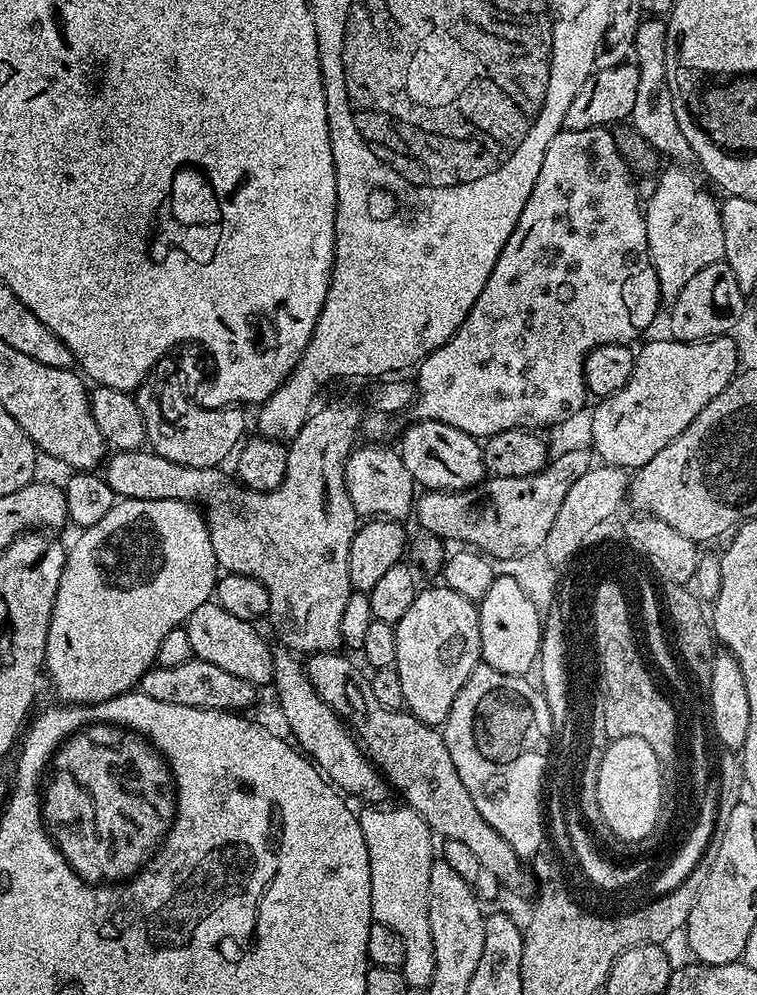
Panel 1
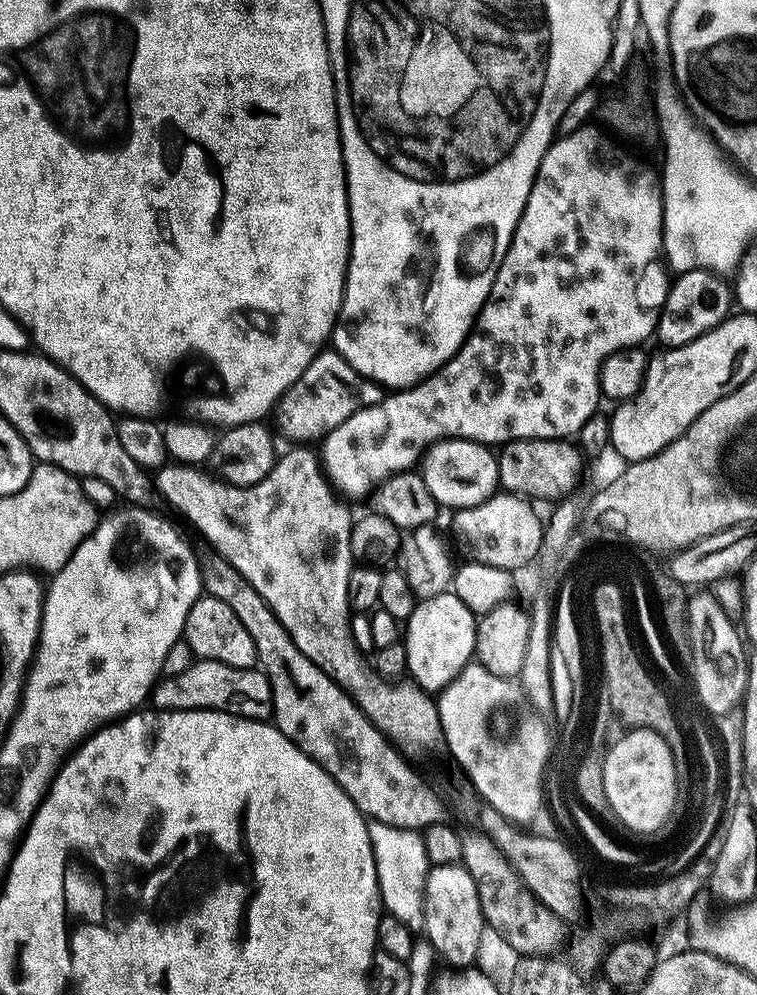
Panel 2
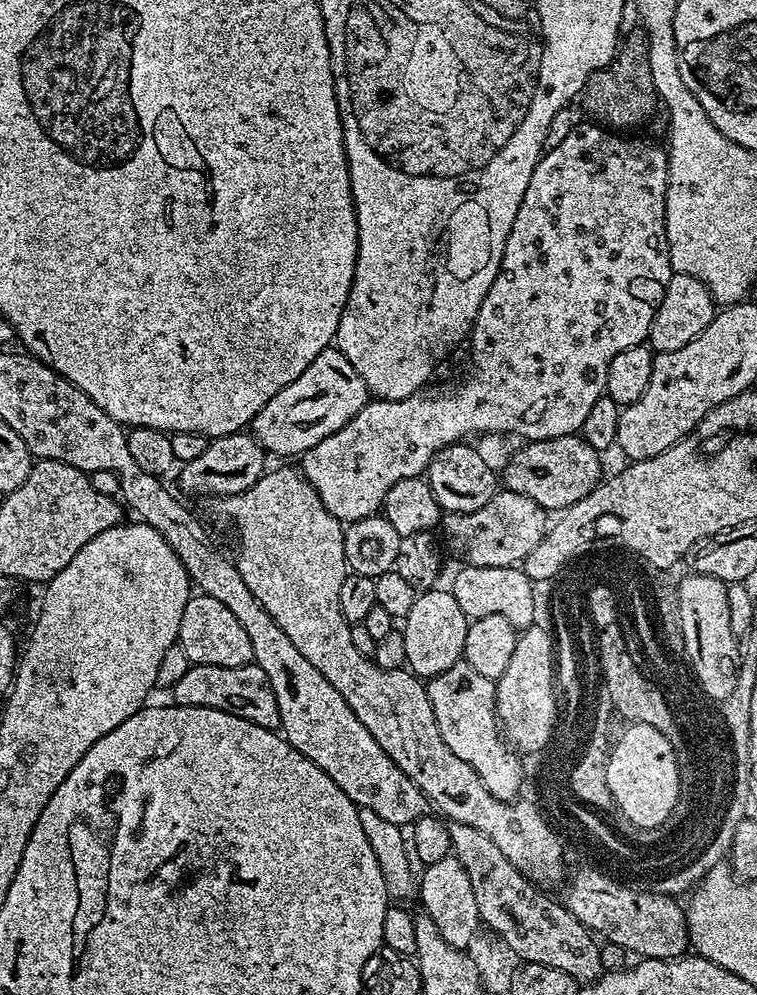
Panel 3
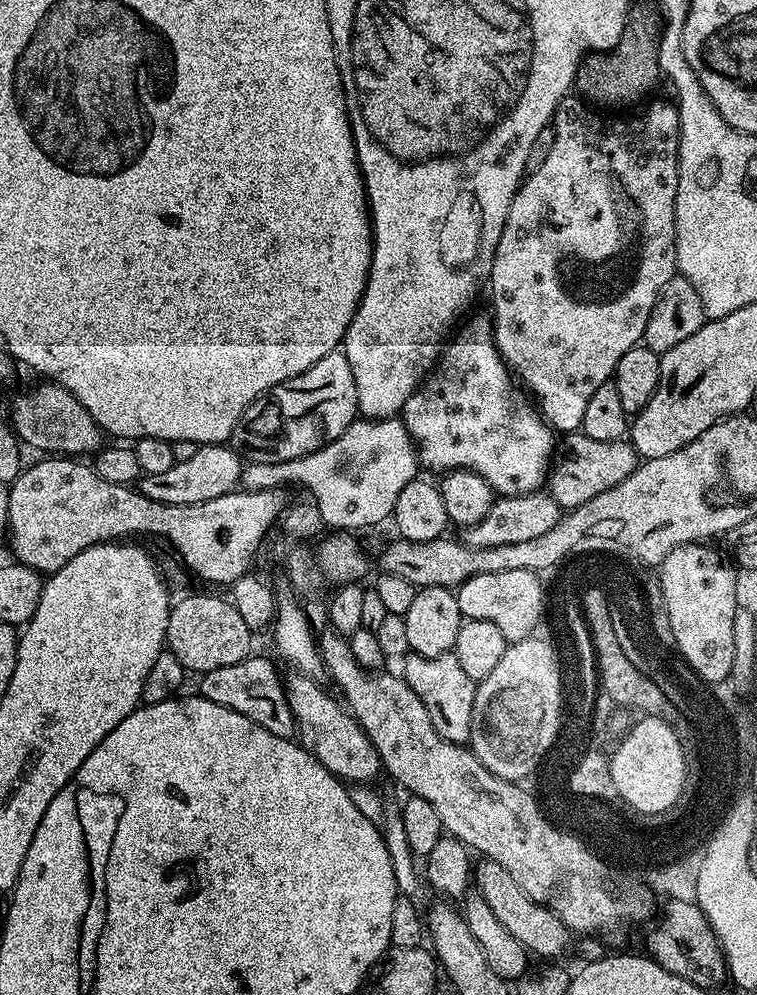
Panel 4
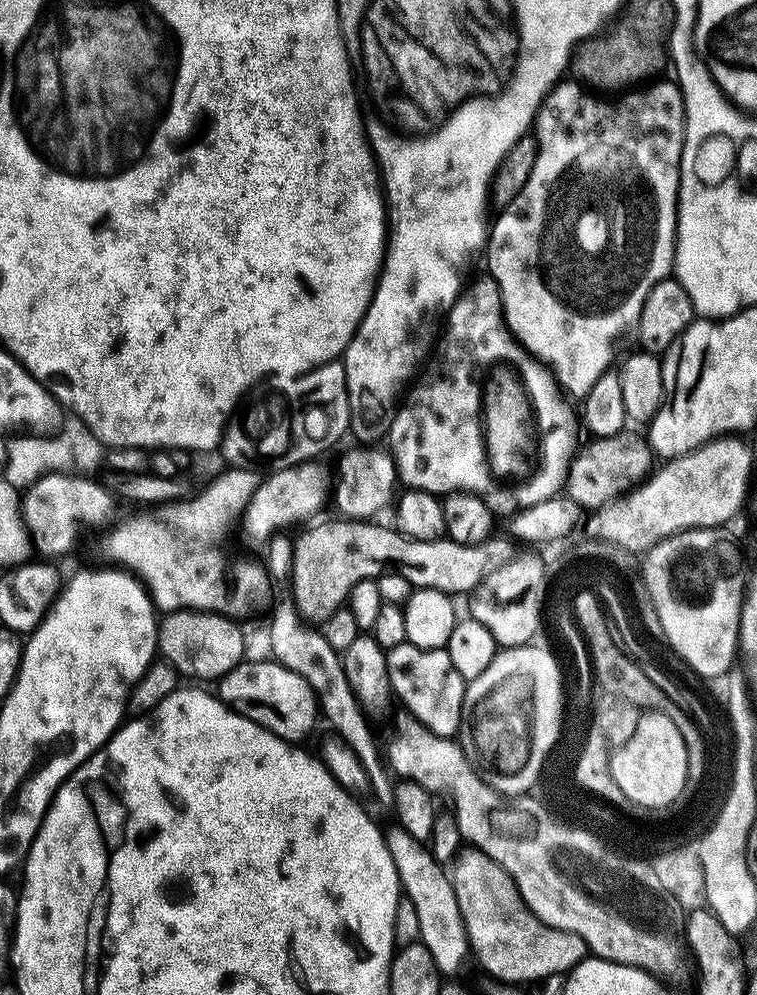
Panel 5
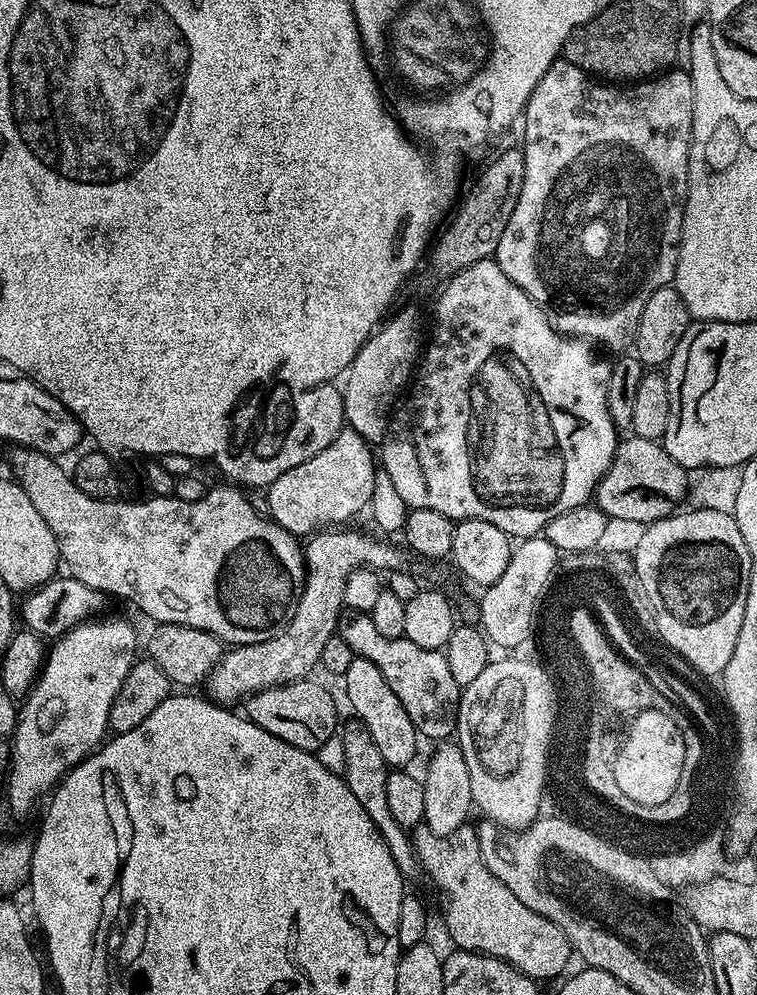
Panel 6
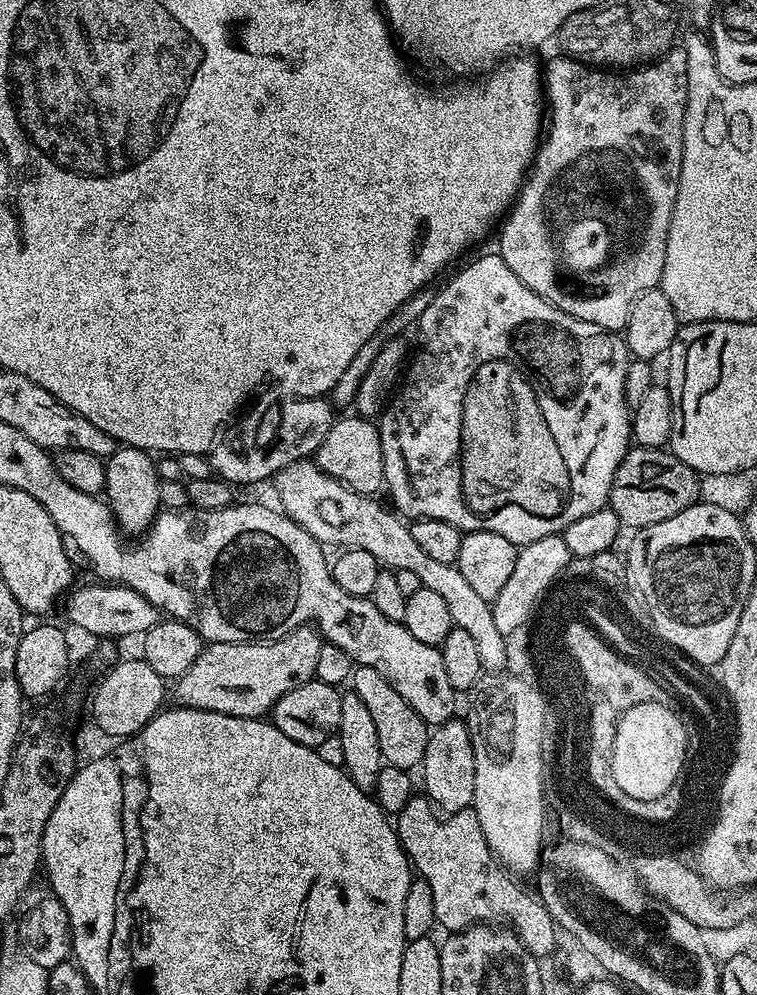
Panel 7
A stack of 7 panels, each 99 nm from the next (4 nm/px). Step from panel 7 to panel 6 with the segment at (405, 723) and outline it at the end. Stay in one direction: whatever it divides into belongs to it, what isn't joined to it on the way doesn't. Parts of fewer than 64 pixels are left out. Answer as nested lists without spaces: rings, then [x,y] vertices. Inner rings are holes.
[[[356,656],[354,662],[346,670],[342,678],[344,692],[348,695],[348,704],[353,708],[355,719],[362,721],[366,730],[378,746],[378,754],[382,754],[384,761],[393,769],[400,770],[416,756],[416,740],[418,733],[410,714],[406,714],[406,706],[398,702],[398,694],[390,690],[390,682],[382,678],[382,670],[374,666],[374,662],[362,656]]]

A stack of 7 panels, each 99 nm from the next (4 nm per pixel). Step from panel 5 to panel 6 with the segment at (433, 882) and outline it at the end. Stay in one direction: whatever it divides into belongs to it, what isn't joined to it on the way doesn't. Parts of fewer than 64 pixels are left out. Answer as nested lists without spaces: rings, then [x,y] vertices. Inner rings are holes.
[[[349,718],[345,724],[343,721],[339,735],[342,738],[342,747],[346,750],[346,766],[342,775],[350,786],[350,794],[354,794],[354,798],[358,798],[358,802],[362,805],[362,810],[370,814],[370,822],[374,822],[378,834],[382,834],[401,876],[411,878],[416,870],[418,871],[418,859],[409,829],[400,825],[390,810],[386,795],[386,778],[390,765],[384,761],[382,754],[378,754],[378,746],[374,743],[374,738],[370,736],[370,730],[366,730],[362,721],[355,718]]]

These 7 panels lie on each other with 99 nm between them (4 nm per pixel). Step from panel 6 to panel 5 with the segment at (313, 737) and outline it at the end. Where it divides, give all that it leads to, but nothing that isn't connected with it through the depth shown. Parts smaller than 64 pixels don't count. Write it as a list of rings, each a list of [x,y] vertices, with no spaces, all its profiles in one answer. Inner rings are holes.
[[[272,658],[267,660],[245,659],[218,681],[218,695],[229,708],[258,722],[270,734],[289,742],[304,742],[316,728],[318,720],[317,696],[306,679]]]

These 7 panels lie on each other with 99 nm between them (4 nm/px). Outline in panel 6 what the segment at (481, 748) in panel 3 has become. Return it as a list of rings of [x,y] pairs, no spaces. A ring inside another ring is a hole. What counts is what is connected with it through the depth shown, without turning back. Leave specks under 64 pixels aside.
[[[345,611],[340,618],[338,634],[346,638],[346,642],[350,642],[350,650],[354,650],[357,656],[374,662],[374,666],[382,670],[382,678],[390,682],[390,690],[394,690],[394,694],[398,694],[398,702],[406,706],[406,714],[410,714],[417,733],[421,737],[429,736],[432,742],[444,742],[455,733],[462,685],[454,682],[454,677],[450,675],[450,662],[446,662],[443,651],[414,646],[414,642],[410,642],[403,635],[396,638],[383,636],[381,631],[374,626],[371,615],[367,612]]]

